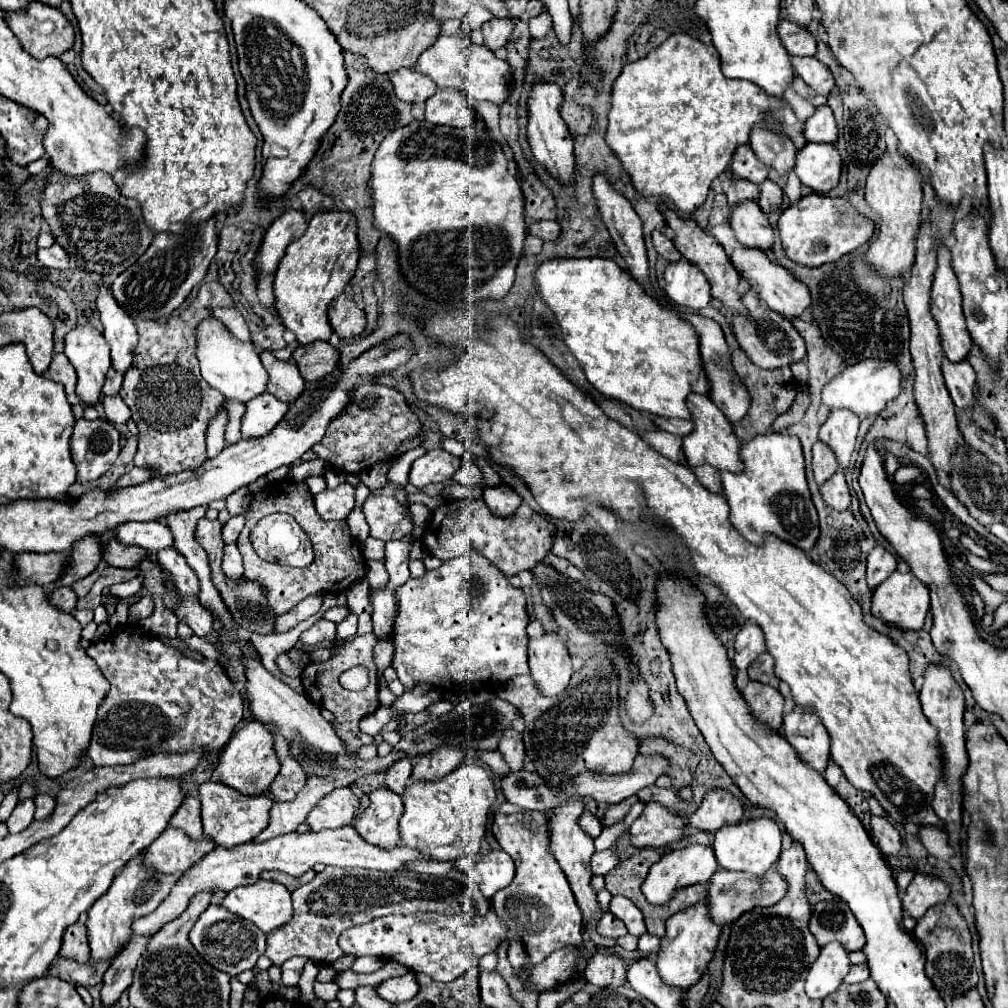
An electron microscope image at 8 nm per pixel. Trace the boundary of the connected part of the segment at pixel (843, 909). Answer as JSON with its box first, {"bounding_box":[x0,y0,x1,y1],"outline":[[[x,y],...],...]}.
{"bounding_box":[809,900,865,952],"outline":[[[843,900],[819,902],[811,914],[809,930],[817,938],[819,946],[825,946],[831,940],[839,940],[847,952],[865,946],[863,928]]]}

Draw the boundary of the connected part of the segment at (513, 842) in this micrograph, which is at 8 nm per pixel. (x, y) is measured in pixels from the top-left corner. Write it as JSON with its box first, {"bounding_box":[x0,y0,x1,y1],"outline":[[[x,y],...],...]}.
{"bounding_box":[491,804,583,964],"outline":[[[501,804],[493,814],[493,836],[499,846],[513,858],[517,874],[509,886],[499,890],[491,902],[511,936],[519,936],[525,944],[531,964],[543,962],[551,952],[565,946],[583,946],[581,910],[569,888],[569,882],[549,850],[549,816],[515,804]]]}

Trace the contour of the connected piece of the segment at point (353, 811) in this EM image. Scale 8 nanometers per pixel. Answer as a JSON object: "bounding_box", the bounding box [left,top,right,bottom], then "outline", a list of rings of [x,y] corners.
{"bounding_box":[307,788,359,830],"outline":[[[337,788],[327,794],[307,816],[309,830],[323,828],[341,828],[355,822],[359,814],[359,798],[351,792],[351,788]]]}

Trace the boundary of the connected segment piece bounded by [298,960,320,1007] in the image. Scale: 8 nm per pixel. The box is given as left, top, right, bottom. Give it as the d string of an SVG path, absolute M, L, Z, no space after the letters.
M308 960L304 966L303 973L299 980L300 986L300 1003L309 1007L309 1003L315 998L313 991L314 982L319 972L320 965L315 965L315 961Z

